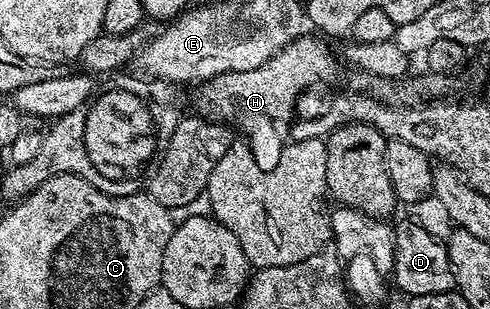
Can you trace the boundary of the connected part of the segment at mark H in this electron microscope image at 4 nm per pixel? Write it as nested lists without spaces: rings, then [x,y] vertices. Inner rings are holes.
[[[314,36],[298,37],[273,55],[273,59],[261,63],[261,67],[253,67],[253,71],[221,73],[202,82],[200,89],[203,90],[199,97],[208,109],[206,112],[218,115],[224,122],[234,122],[237,129],[239,124],[240,131],[244,133],[240,134],[257,159],[257,167],[265,170],[277,167],[279,155],[289,143],[298,97],[312,85],[331,83],[329,81],[339,73],[339,65],[327,46],[330,44],[322,36]]]

